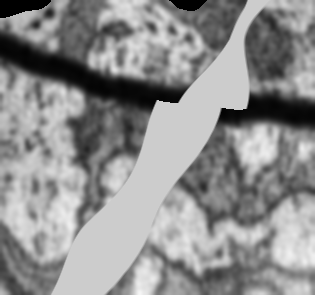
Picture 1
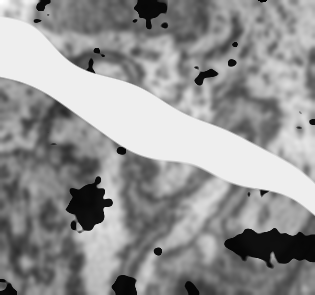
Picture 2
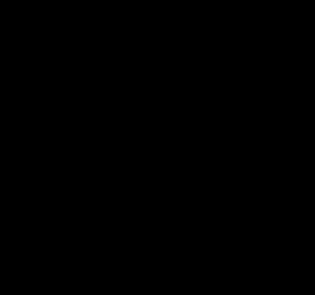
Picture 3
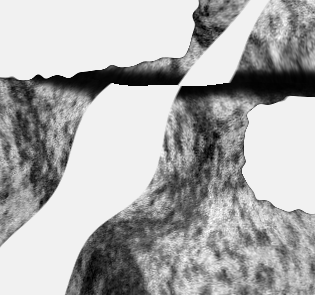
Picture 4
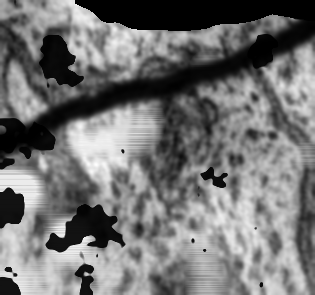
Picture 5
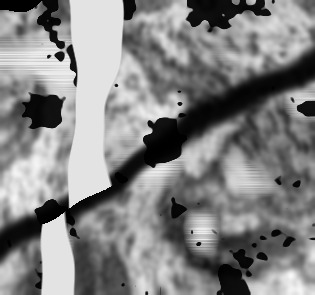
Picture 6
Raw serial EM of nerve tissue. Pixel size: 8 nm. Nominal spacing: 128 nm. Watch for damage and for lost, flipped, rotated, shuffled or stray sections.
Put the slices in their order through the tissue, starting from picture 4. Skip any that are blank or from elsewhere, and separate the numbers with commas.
4, 5, 6, 2, 1

